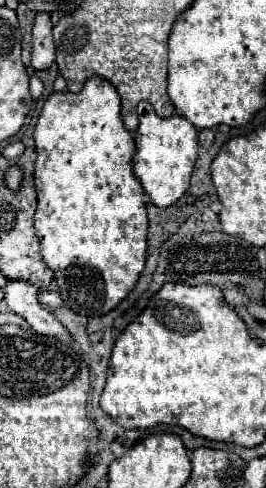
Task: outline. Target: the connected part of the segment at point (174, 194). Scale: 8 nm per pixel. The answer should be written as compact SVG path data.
M139 102L137 112L139 128L135 132L137 152L133 160L133 170L151 202L159 208L167 208L175 204L189 188L191 172L199 150L197 130L195 126L191 126L191 122L187 122L187 118L177 114L173 114L171 118L159 118L149 102Z

